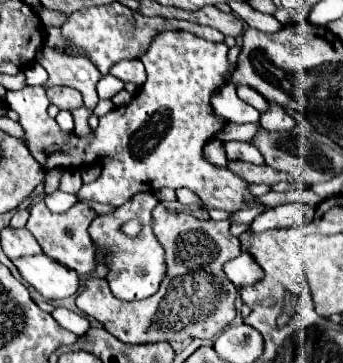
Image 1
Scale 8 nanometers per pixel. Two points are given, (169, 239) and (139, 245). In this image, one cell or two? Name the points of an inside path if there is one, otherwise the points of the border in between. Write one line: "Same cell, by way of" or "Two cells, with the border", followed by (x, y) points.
Two cells, with the border (136, 300), (143, 300), (155, 294), (165, 274), (164, 249), (154, 236), (151, 227), (152, 210), (160, 203)

